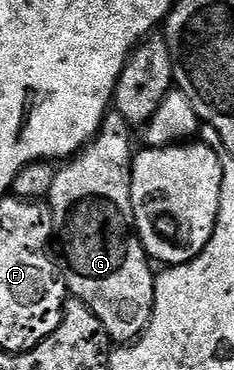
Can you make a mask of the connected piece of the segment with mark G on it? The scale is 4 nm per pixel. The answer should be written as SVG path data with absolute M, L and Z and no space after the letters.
M116 109L110 110L96 137L58 170L47 200L49 212L53 214L55 251L68 294L89 306L91 313L103 321L103 329L107 329L110 340L117 345L132 343L149 328L155 301L155 271L149 268L151 260L143 249L131 205L133 134L135 131L130 123Z

